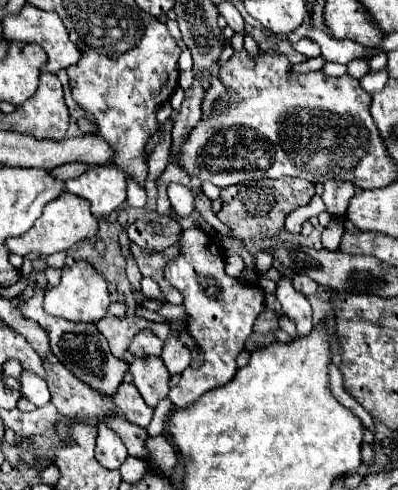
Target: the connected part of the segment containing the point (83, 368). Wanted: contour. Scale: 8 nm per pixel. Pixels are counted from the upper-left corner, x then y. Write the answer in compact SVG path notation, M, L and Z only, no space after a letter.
M39 289L37 295L33 295L29 301L25 301L19 311L21 315L25 315L27 319L37 321L49 335L51 341L51 353L55 357L59 357L59 361L71 371L75 373L75 377L79 377L81 381L85 381L87 385L91 385L93 389L101 391L103 395L113 395L119 387L119 383L123 381L125 371L129 369L129 365L113 355L109 355L109 347L107 347L107 339L97 331L97 327L93 323L71 323L67 319L61 317L51 317L43 311L43 291Z

